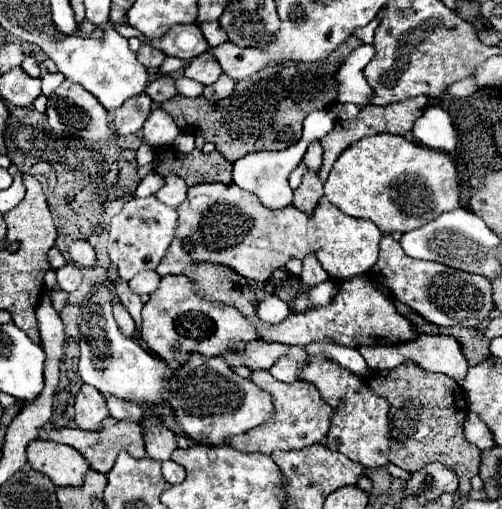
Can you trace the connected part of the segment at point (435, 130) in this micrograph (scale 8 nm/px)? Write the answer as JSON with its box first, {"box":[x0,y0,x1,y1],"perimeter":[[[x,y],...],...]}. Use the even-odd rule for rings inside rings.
{"box":[413,107,457,153],"perimeter":[[[427,107],[419,121],[415,121],[413,135],[421,145],[445,153],[453,151],[457,145],[453,121],[449,113],[443,111],[441,107]]]}

